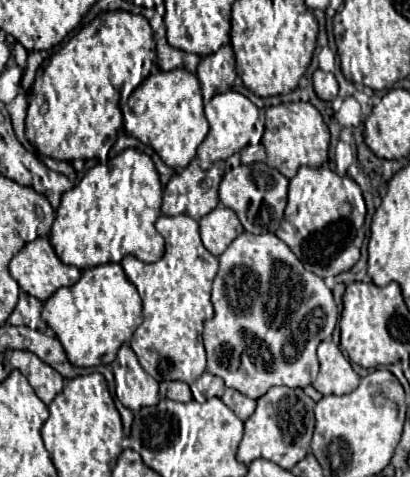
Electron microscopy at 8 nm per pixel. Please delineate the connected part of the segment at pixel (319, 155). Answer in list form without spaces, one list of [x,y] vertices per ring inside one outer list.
[[[288,103],[266,109],[266,131],[262,137],[268,159],[266,163],[292,179],[302,165],[320,167],[328,159],[330,131],[320,111],[312,103]]]

